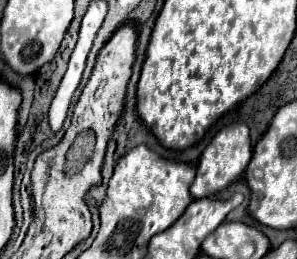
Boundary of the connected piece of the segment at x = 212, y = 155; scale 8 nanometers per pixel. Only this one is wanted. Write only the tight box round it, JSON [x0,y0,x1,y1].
[191,122,251,198]

